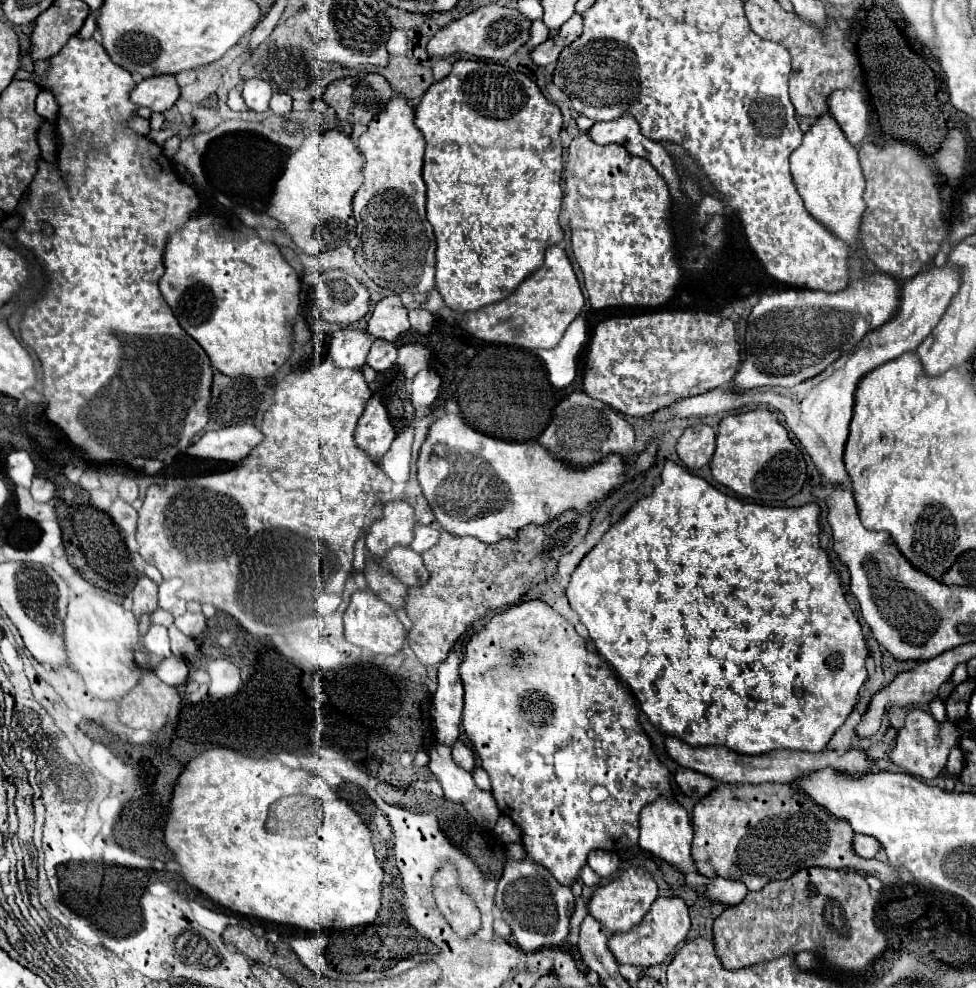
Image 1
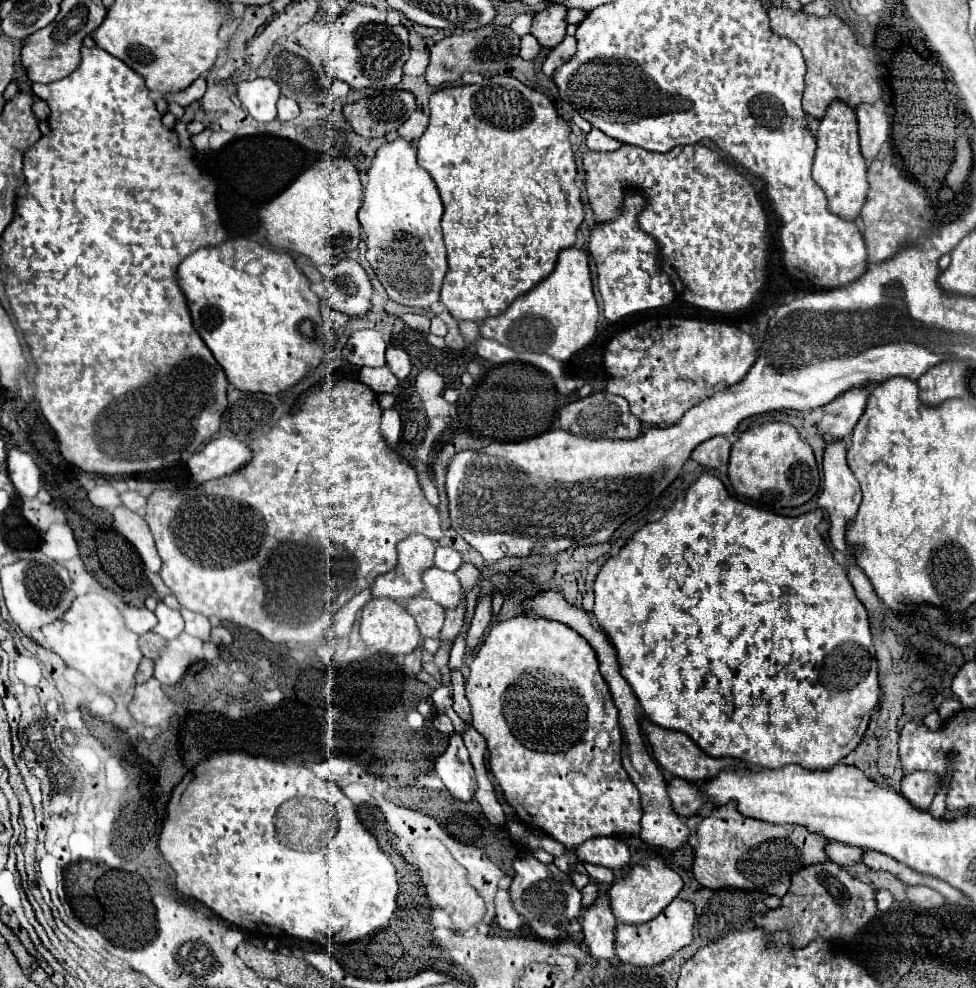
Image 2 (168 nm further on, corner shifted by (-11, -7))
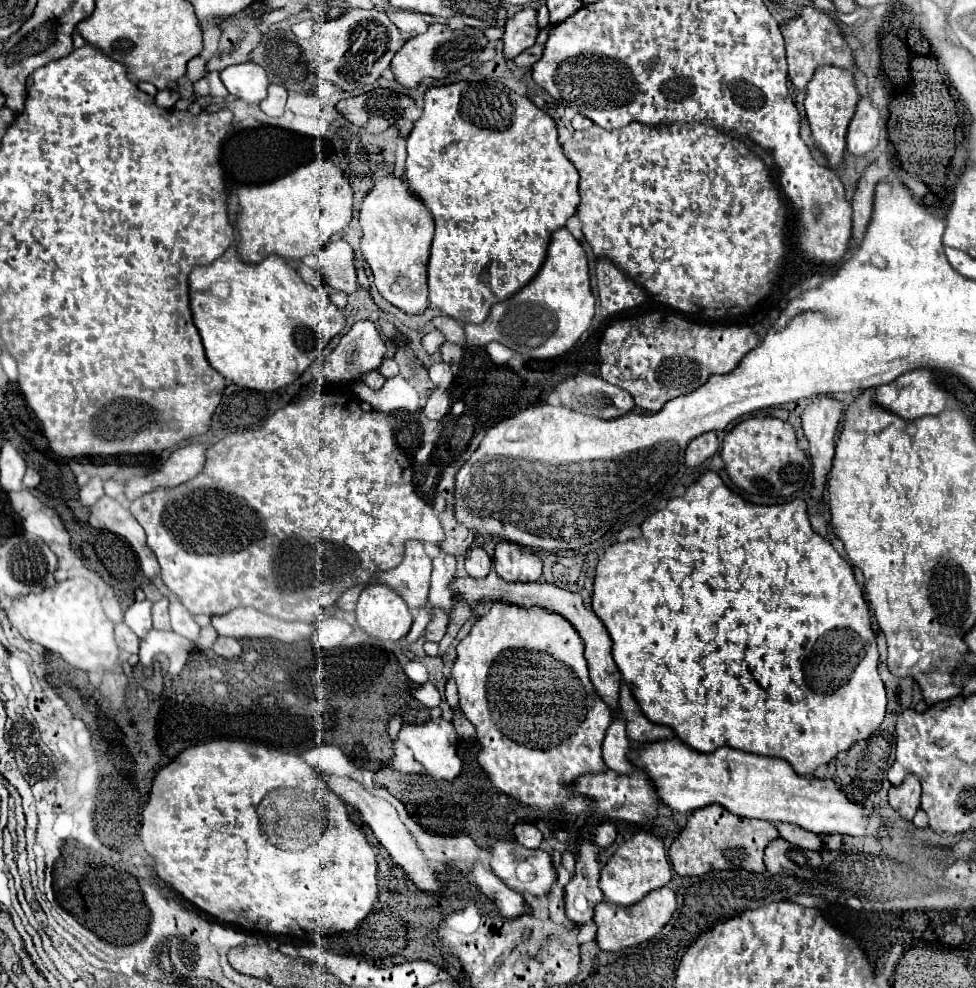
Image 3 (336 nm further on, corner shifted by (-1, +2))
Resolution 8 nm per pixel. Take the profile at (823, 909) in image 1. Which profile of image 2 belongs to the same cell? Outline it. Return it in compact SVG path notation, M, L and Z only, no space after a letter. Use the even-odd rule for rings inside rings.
M834 861L814 863L802 867L794 873L790 881L788 893L782 897L782 907L768 911L764 917L756 919L756 927L766 929L770 933L786 929L792 935L794 947L804 947L816 937L824 937L826 941L844 941L850 943L860 937L868 921L876 915L876 891L866 883L854 879L844 867Z

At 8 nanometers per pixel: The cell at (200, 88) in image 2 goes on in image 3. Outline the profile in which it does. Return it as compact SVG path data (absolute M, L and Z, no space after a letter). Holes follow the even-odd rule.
M200 56L194 58L192 62L188 62L188 72L186 72L186 76L188 76L190 82L200 80L204 74L206 74L206 62L204 62Z

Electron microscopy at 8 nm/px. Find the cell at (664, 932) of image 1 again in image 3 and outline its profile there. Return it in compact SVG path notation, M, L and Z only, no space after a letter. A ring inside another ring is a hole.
M668 886L650 892L644 900L640 900L640 904L632 904L632 908L616 908L616 904L600 902L600 906L596 906L594 910L594 922L598 926L596 942L604 952L618 952L624 948L638 946L660 934L662 928L670 922L674 910L676 910L676 894Z

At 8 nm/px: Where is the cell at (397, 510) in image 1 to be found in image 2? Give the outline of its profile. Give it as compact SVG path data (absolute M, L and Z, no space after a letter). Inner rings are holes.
M410 535L408 539L398 543L398 565L386 575L380 575L376 579L376 583L372 585L372 597L390 597L396 601L408 601L410 597L422 595L424 593L422 573L424 569L434 567L434 549L436 545L424 535Z

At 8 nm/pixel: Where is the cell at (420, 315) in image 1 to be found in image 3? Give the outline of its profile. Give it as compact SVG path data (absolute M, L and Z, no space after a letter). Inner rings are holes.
M434 316L430 322L432 322L434 328L438 328L438 330L444 332L446 340L450 340L450 342L461 346L466 344L464 326L462 326L458 320L454 320L454 318L450 318L450 316Z

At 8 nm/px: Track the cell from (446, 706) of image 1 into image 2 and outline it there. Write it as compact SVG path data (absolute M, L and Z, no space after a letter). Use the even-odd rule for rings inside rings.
M484 593L482 601L478 601L478 605L476 605L476 615L474 615L472 627L468 631L466 661L470 661L470 657L474 655L474 647L480 643L480 639L482 639L486 627L490 625L490 621L492 621L492 593Z

